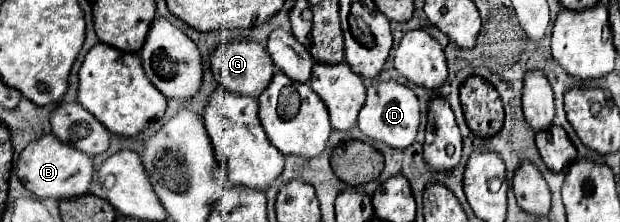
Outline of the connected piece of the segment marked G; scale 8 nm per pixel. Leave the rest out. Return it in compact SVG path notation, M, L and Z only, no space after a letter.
M249 38L231 40L231 42L223 42L221 46L217 46L211 54L211 64L213 64L211 70L215 74L215 80L221 86L225 86L231 92L237 92L243 96L253 96L253 98L257 98L267 88L267 84L271 82L273 70L275 70L267 48Z

